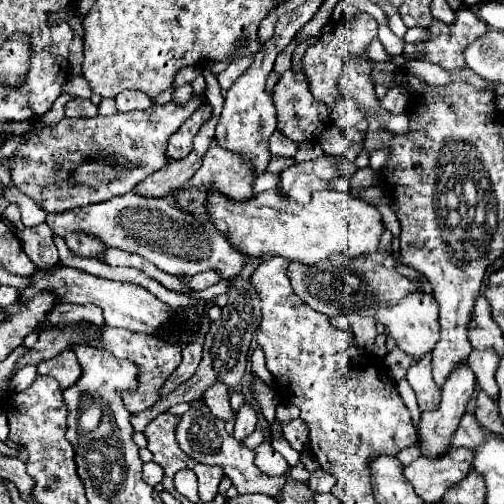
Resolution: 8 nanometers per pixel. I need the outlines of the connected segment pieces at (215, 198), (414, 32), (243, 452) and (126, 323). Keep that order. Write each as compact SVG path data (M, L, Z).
M271 188L245 202L233 202L225 194L207 194L209 216L227 224L229 242L247 256L283 256L303 264L317 264L333 252L361 256L377 250L381 236L381 214L351 192L323 190L311 196L311 202L293 202L281 188Z
M409 28L409 30L407 30L407 34L403 36L403 40L405 40L407 44L425 42L425 40L429 40L429 32L427 32L427 30L423 30L423 28Z
M203 398L189 402L189 406L191 408L183 416L179 416L179 424L177 424L177 442L179 442L181 450L201 464L223 468L225 476L231 478L231 482L237 486L239 494L261 492L261 494L275 498L277 492L283 488L285 478L283 476L277 476L277 478L265 476L255 466L255 452L225 432L225 422L219 418L213 418L213 414L209 414L209 408L205 406Z
M53 266L51 270L37 270L37 274L31 276L29 286L21 290L21 298L29 300L41 292L51 292L59 302L67 304L95 304L101 306L103 318L107 326L119 326L119 328L129 328L133 332L145 332L145 334L155 334L159 328L169 324L173 320L173 314L177 308L167 306L161 302L155 294L149 290L129 284L129 282L115 282L107 278L99 278L93 274L87 274L85 270L79 268L69 268L69 266Z

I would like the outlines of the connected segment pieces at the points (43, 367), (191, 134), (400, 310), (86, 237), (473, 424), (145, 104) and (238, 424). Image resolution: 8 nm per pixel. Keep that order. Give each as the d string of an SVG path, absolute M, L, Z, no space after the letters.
M69 346L59 356L55 356L53 360L41 362L37 366L37 374L55 378L59 382L59 386L65 390L77 382L77 378L81 376L81 366L79 366L79 362L77 362L75 354L71 352L71 346Z
M201 104L187 120L185 124L177 130L177 134L173 134L173 138L169 138L169 146L167 146L167 156L173 160L179 160L183 156L187 156L191 152L191 142L197 136L201 124L211 116L211 106L209 104Z
M411 292L401 298L397 304L379 306L375 312L375 320L385 326L385 330L393 336L397 348L407 352L413 358L421 358L425 352L431 352L439 340L439 322L437 322L437 300L427 292Z
M67 234L65 242L69 246L69 250L77 256L83 258L103 258L107 246L101 246L101 242L97 242L97 238L93 238L91 234Z
M465 412L463 418L461 418L461 422L459 422L459 426L457 426L457 430L453 432L449 444L451 446L475 448L475 446L479 446L485 440L485 436L487 436L487 432L477 426L477 420L473 418L473 414Z
M123 90L115 98L117 110L127 112L127 110L145 110L153 106L153 100L147 94L141 94L141 90Z
M243 404L241 410L237 412L237 420L235 420L235 438L237 440L245 440L247 436L251 436L257 430L257 414L253 412L253 408L249 404Z

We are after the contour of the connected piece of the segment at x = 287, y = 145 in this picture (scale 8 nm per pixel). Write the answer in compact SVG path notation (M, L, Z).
M275 130L269 136L269 150L273 156L295 156L297 144L289 142L289 138L285 138L283 134L279 134L279 130Z

